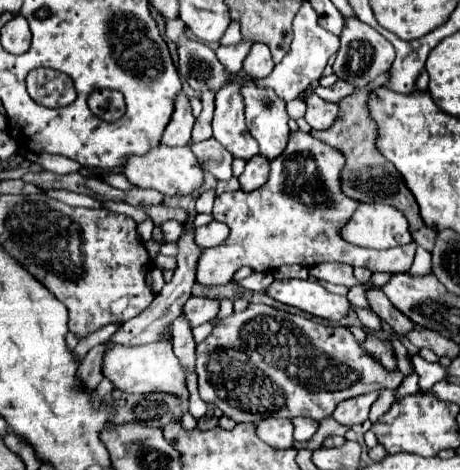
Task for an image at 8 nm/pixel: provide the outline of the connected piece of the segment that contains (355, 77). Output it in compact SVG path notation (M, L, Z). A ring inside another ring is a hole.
M355 17L345 19L345 29L341 33L341 49L333 63L333 71L339 79L345 79L345 81L353 83L355 87L365 87L379 73L389 71L393 65L393 59L395 59L395 49L389 41L383 39L383 35L379 35L373 27L369 27L367 23L359 21Z

